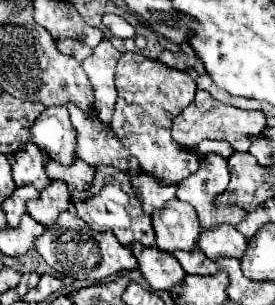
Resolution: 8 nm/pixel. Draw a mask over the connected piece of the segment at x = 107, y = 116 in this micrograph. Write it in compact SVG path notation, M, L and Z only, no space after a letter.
M102 39L100 45L94 49L92 57L84 59L82 67L94 87L96 95L96 113L98 119L108 125L112 119L114 103L116 103L116 87L114 87L114 65L118 61L120 53L106 41Z

